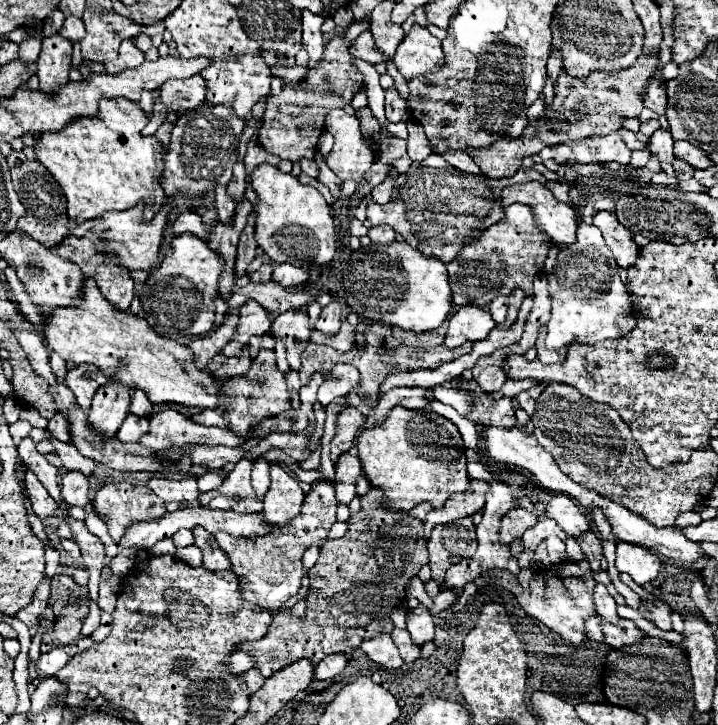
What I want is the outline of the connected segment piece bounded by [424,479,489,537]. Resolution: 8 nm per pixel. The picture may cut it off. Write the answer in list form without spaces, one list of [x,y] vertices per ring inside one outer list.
[[[472,479],[468,491],[452,495],[444,503],[442,509],[432,509],[426,515],[426,521],[424,521],[424,533],[426,533],[426,537],[430,537],[432,527],[438,525],[438,523],[450,523],[450,521],[474,515],[480,509],[484,509],[484,495],[486,495],[488,487],[489,484],[484,483],[484,481]]]

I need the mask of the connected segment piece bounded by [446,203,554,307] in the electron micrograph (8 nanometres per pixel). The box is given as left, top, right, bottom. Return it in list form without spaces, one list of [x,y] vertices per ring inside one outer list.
[[[508,205],[506,217],[496,225],[488,227],[478,239],[468,243],[454,261],[450,261],[448,275],[454,289],[454,305],[488,305],[486,297],[494,299],[498,295],[510,295],[514,289],[522,289],[528,297],[534,295],[532,283],[536,275],[542,273],[552,239],[536,227],[534,211],[526,205]]]

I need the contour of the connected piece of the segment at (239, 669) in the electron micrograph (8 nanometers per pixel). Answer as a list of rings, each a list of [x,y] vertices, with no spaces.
[[[232,653],[228,655],[228,661],[224,663],[228,673],[244,673],[248,669],[252,669],[252,659],[246,653]]]

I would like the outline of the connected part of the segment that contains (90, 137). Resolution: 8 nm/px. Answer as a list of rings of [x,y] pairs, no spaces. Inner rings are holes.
[[[100,99],[98,115],[96,117],[76,117],[70,123],[66,123],[60,131],[46,131],[38,133],[34,141],[34,151],[38,161],[52,173],[52,177],[62,187],[66,199],[68,199],[68,217],[74,223],[82,223],[86,219],[96,219],[96,215],[102,215],[106,211],[114,209],[130,209],[138,201],[146,201],[144,220],[150,221],[158,207],[166,201],[162,191],[162,171],[164,171],[164,149],[156,141],[156,137],[144,137],[140,131],[146,125],[146,113],[138,109],[136,103],[128,99]]]

